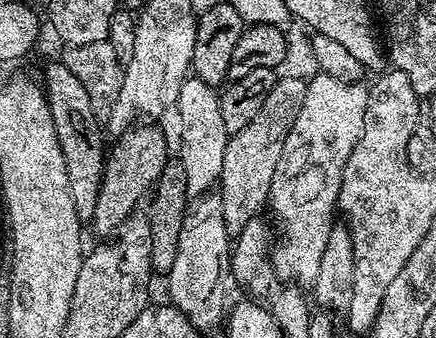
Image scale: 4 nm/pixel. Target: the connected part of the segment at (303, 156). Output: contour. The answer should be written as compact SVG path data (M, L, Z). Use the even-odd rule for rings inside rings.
M322 73L315 77L308 82L302 108L286 136L267 203L276 217L281 238L276 251L271 251L270 266L276 269L278 277L301 282L306 288L313 285L326 240L330 240L346 160L350 160L350 152L358 144L368 99L368 90L363 85L339 82Z

